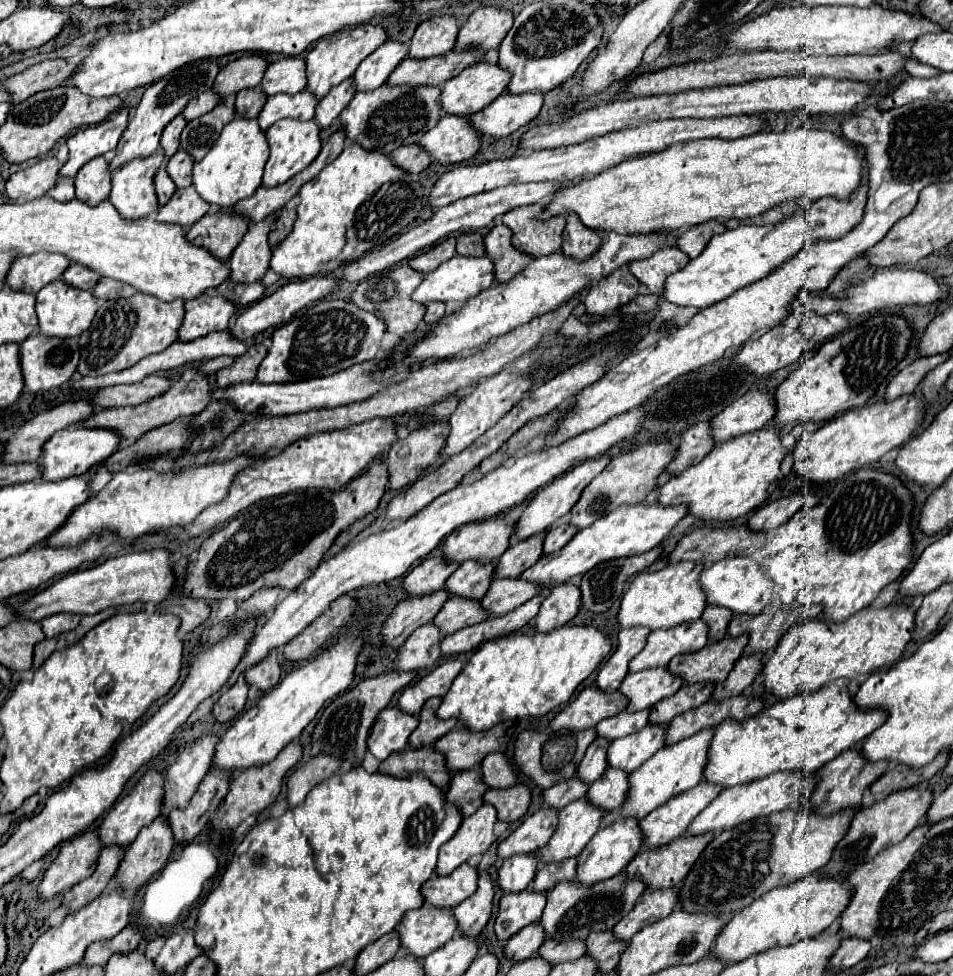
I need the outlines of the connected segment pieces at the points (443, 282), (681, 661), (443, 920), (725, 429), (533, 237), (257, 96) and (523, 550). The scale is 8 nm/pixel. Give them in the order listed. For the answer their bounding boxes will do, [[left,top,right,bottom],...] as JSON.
[[412,255,494,303],[668,635,748,685],[396,903,456,959],[710,391,776,447],[502,203,566,257],[234,87,266,119],[494,533,544,579]]

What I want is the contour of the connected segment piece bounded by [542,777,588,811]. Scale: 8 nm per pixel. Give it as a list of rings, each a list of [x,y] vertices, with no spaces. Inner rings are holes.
[[[568,779],[568,781],[562,781],[562,783],[556,783],[556,787],[550,787],[542,793],[542,803],[546,807],[552,807],[556,811],[564,809],[568,803],[580,799],[584,793],[586,793],[588,785],[578,781],[578,779]]]

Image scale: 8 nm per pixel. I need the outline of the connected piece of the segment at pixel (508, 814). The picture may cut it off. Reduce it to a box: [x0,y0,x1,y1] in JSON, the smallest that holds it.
[484,785,530,823]

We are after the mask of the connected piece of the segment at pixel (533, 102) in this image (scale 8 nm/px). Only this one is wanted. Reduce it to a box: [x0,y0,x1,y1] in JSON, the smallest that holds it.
[468,95,544,139]

